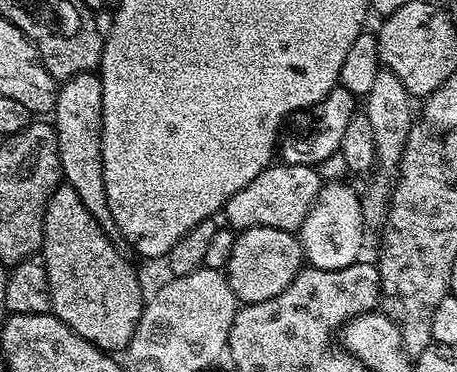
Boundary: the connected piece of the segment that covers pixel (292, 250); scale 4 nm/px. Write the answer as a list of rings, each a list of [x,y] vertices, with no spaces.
[[[249,228],[240,230],[235,235],[233,252],[225,267],[229,288],[235,293],[240,303],[273,300],[304,269],[305,259],[298,237],[290,230],[281,228]]]

